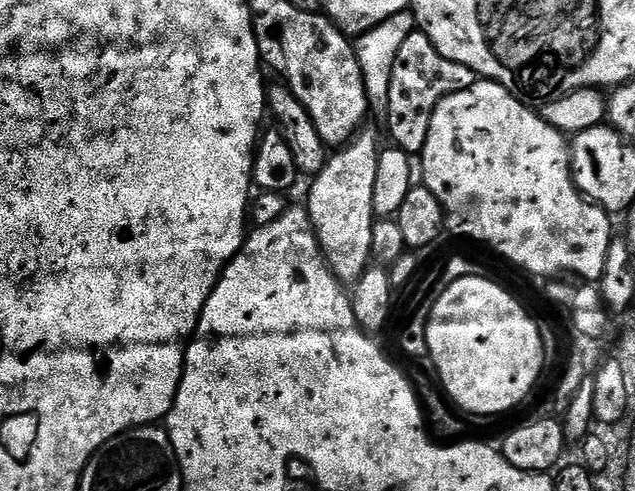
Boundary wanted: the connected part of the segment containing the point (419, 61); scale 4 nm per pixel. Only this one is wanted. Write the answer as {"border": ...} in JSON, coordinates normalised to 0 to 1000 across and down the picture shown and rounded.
{"border":[[[652,59],[643,73],[643,81],[631,92],[622,128],[617,130],[616,169],[611,181],[611,279],[620,287],[616,291],[639,314],[663,316],[668,293],[674,285],[674,261],[680,261],[680,228],[687,228],[693,204],[737,179],[748,163],[750,153],[745,143],[731,130],[718,130],[693,114],[693,106],[680,90],[680,81],[674,81],[671,67]]]}

